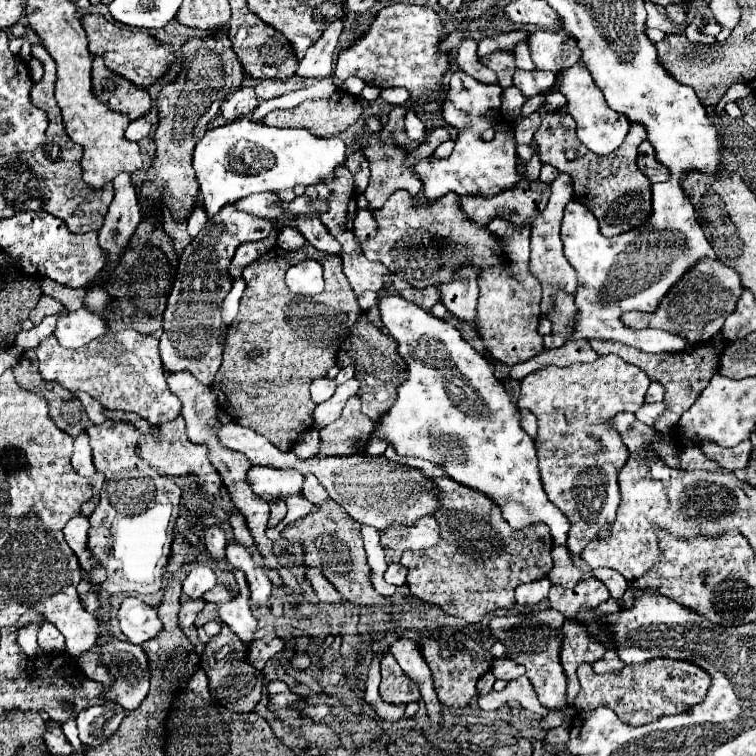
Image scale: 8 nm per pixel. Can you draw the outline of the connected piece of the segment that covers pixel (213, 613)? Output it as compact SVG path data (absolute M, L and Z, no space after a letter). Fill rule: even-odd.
M205 604L205 608L197 614L197 618L195 618L195 626L199 628L199 626L205 626L207 622L211 622L211 620L217 620L217 622L221 622L221 618L219 618L219 614L217 614L217 606L215 604Z

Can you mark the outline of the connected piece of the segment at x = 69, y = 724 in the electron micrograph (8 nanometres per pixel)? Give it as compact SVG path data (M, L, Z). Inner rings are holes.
M67 704L67 714L69 714L69 720L67 720L67 722L65 722L61 728L63 728L63 732L65 732L67 740L71 742L71 746L73 746L73 752L85 752L85 748L81 746L81 742L79 742L79 736L77 736L75 716L69 712L69 708L71 708L71 704Z

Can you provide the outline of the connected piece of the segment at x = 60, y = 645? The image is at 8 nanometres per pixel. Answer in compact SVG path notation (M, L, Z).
M45 622L41 626L41 648L45 652L63 652L65 650L65 638L51 622Z

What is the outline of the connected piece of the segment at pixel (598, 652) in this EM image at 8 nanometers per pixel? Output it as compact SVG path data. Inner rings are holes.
M573 620L563 624L563 642L561 642L561 666L567 676L567 702L573 702L579 692L577 682L577 666L579 664L593 664L605 654L605 648L595 642L587 632L585 626Z

